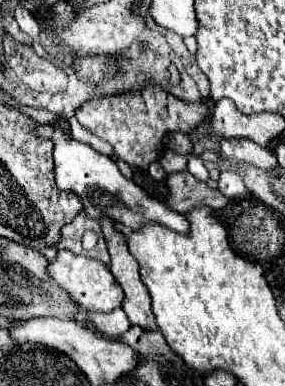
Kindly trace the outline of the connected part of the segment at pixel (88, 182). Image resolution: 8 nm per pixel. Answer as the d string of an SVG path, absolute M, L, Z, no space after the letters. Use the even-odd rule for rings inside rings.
M36 124L34 134L52 140L54 142L54 174L56 174L56 186L66 192L74 192L82 206L84 214L90 218L110 216L120 220L128 228L138 228L144 222L156 220L176 232L188 232L188 220L184 214L178 214L170 208L166 208L162 202L150 198L140 186L136 186L132 180L126 180L116 162L110 156L104 156L102 152L94 150L90 144L76 140L72 134L66 134L60 126L52 124Z

